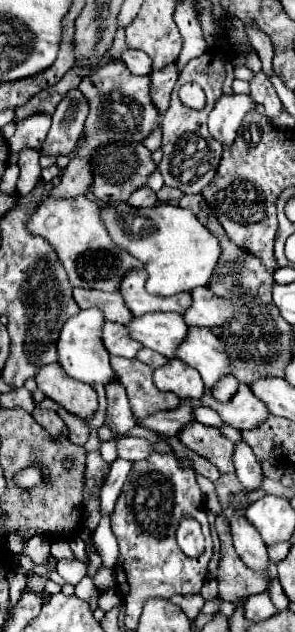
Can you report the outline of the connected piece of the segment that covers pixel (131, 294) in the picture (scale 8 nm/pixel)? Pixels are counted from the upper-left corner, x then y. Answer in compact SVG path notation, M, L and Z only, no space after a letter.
M131 270L125 276L125 282L121 284L121 294L125 298L125 304L135 316L143 316L147 312L177 312L185 314L185 310L191 306L191 294L175 294L175 296L155 296L145 290L147 272L145 270Z

